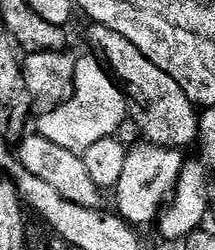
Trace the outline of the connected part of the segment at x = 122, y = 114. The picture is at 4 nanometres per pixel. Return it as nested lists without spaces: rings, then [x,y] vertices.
[[[91,53],[76,59],[76,72],[67,98],[45,111],[48,112],[37,121],[35,130],[46,137],[46,141],[54,141],[54,145],[62,145],[62,149],[70,149],[78,156],[83,156],[84,151],[97,141],[113,138],[124,119],[126,123],[129,118],[128,100],[123,91]]]

